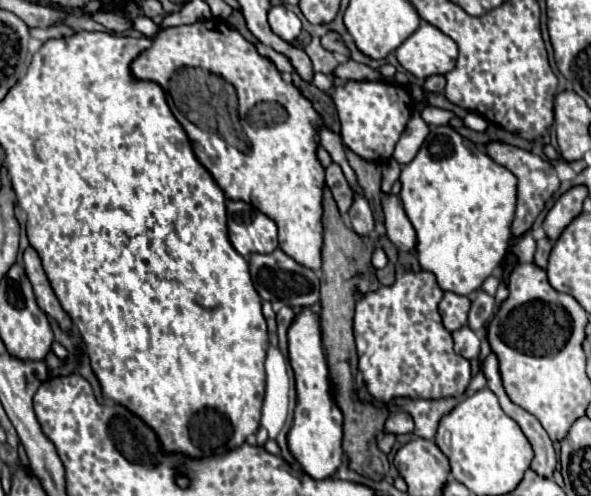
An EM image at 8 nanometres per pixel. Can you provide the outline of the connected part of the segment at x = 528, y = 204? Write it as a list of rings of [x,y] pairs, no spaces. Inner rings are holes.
[[[491,142],[485,146],[485,152],[501,166],[505,166],[513,176],[517,176],[517,212],[515,212],[515,222],[513,222],[513,236],[521,236],[525,230],[529,230],[537,218],[537,214],[543,210],[545,202],[553,196],[553,192],[559,188],[559,178],[555,174],[555,168],[527,152],[527,150],[521,150],[521,148],[515,148],[515,146],[507,146],[507,144],[499,144],[499,142]]]

